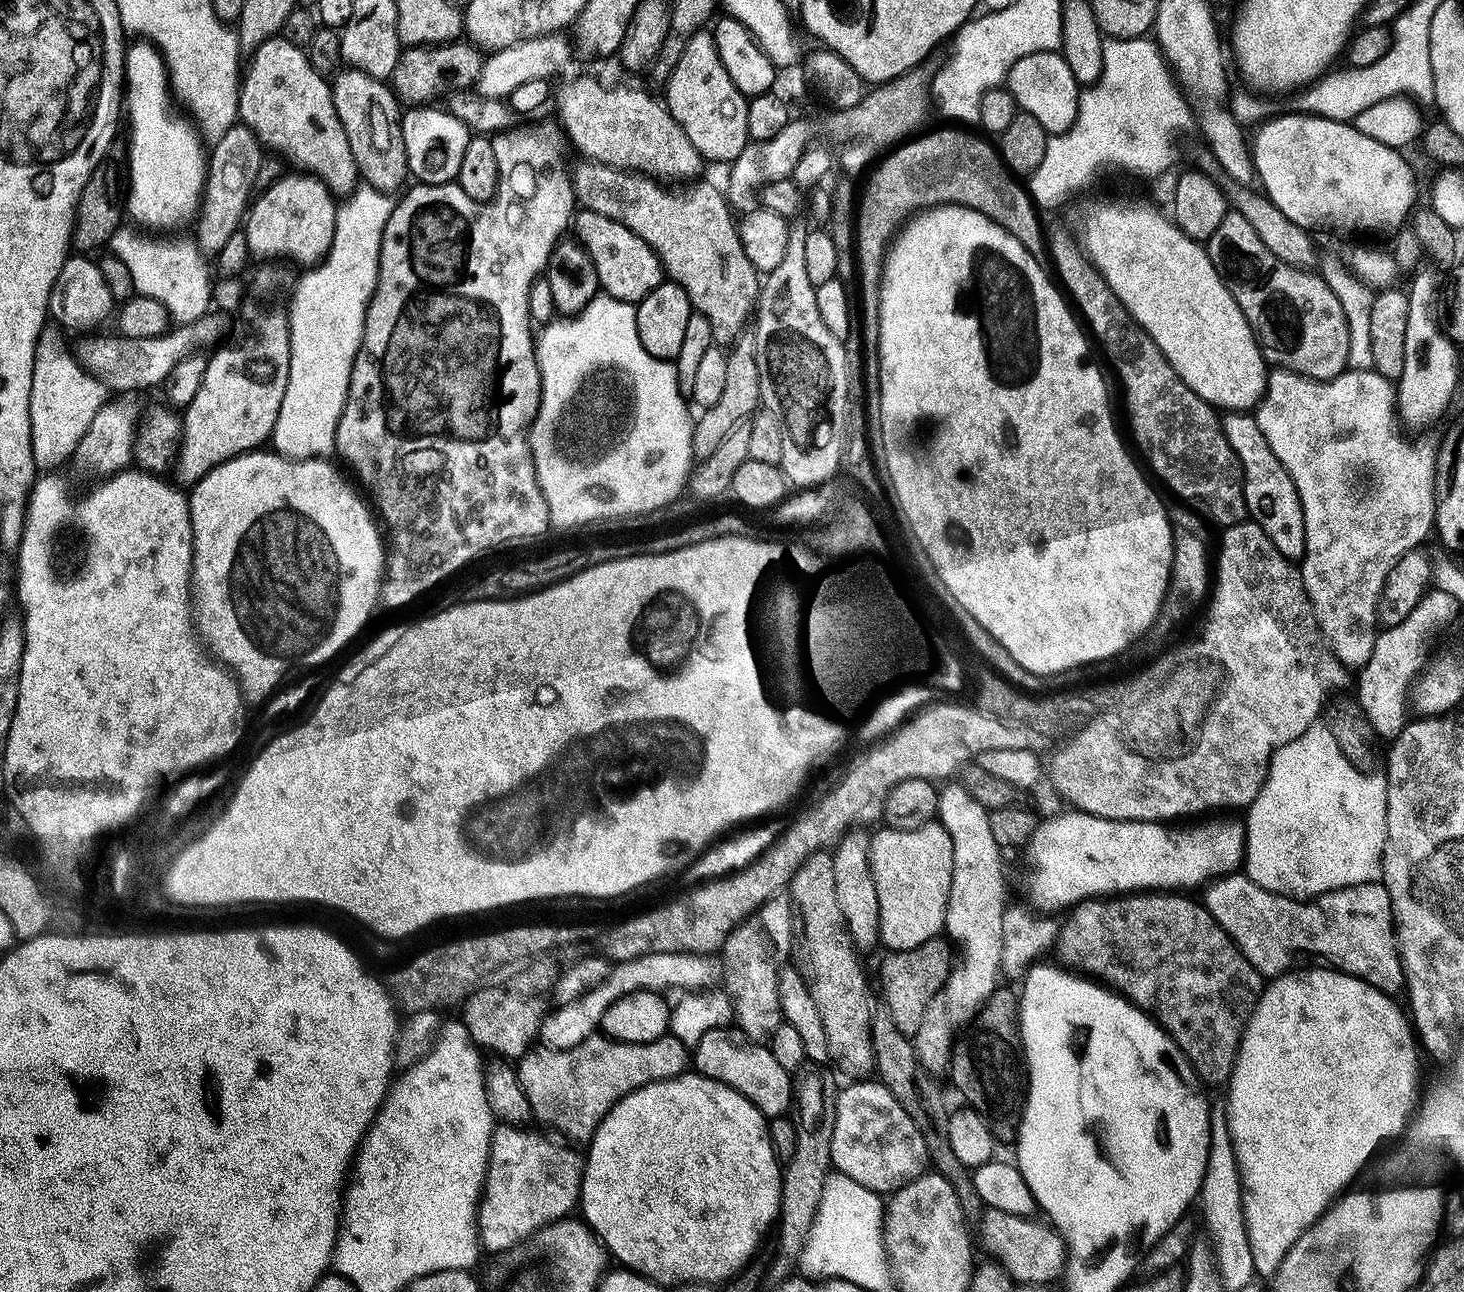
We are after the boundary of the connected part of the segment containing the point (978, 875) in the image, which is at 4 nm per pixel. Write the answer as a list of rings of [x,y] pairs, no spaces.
[[[947,783],[942,786],[938,795],[938,817],[949,830],[951,844],[954,846],[954,867],[951,875],[949,913],[944,930],[951,934],[952,939],[960,944],[959,956],[946,986],[940,992],[945,998],[946,1014],[952,1026],[967,1025],[979,1015],[979,1011],[991,999],[992,988],[996,978],[1000,976],[1001,952],[1003,948],[1002,918],[1006,909],[1003,889],[1001,887],[999,859],[1001,845],[991,833],[989,814],[986,808],[971,798],[962,786]]]

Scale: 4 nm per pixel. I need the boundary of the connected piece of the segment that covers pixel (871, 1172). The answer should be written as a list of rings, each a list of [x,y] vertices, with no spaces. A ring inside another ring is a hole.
[[[879,1080],[856,1082],[837,1091],[830,1162],[835,1171],[877,1194],[891,1194],[921,1175],[921,1135],[906,1110]]]

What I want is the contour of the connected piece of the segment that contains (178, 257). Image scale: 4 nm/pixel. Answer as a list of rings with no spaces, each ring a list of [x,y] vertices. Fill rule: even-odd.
[[[126,226],[114,234],[108,250],[131,276],[137,295],[156,298],[162,301],[173,314],[175,323],[187,326],[194,321],[200,311],[211,304],[213,294],[210,288],[210,270],[202,259],[195,241],[162,241],[148,238]]]

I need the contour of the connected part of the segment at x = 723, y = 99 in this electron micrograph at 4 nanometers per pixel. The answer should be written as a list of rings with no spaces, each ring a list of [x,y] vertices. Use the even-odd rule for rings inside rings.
[[[711,27],[703,28],[690,38],[690,44],[676,66],[676,76],[666,103],[678,126],[682,126],[690,142],[694,142],[694,150],[702,154],[708,165],[729,166],[746,149],[749,143],[746,130],[748,100],[740,93],[738,86],[730,82],[730,74],[726,74],[726,66],[722,66],[722,58],[718,58],[716,33]]]

